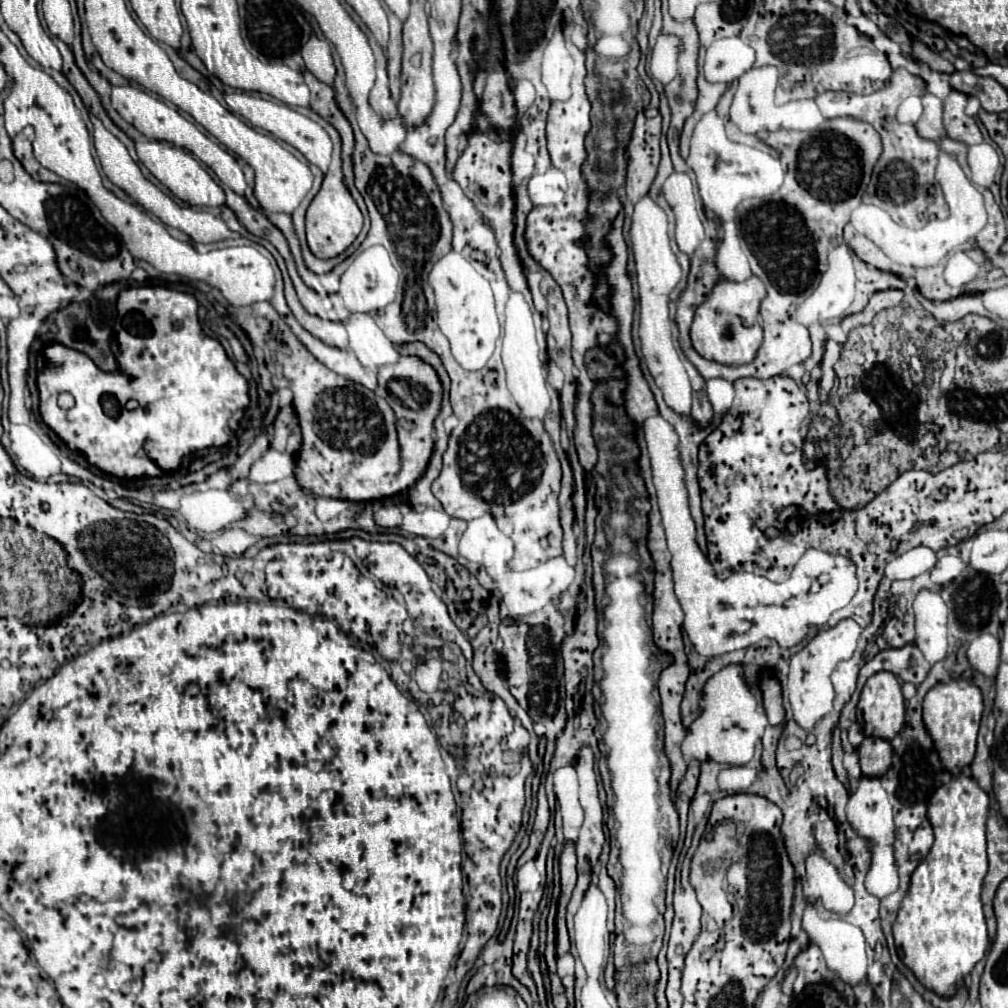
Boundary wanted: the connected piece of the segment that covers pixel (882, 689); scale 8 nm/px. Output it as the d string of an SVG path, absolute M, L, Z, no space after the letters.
M890 671L872 675L858 701L858 717L864 735L886 737L888 741L904 725L904 697L898 677Z

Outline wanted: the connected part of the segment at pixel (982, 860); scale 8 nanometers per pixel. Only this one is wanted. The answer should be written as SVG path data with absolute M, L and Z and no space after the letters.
M954 775L950 783L936 789L928 803L928 821L934 831L934 845L926 859L914 869L910 877L910 887L902 899L898 917L894 921L894 939L900 949L902 961L914 971L914 975L936 993L950 993L954 981L962 981L974 965L986 955L988 949L988 931L982 913L982 881L988 871L986 859L986 819L988 819L988 795L980 789L974 777Z

